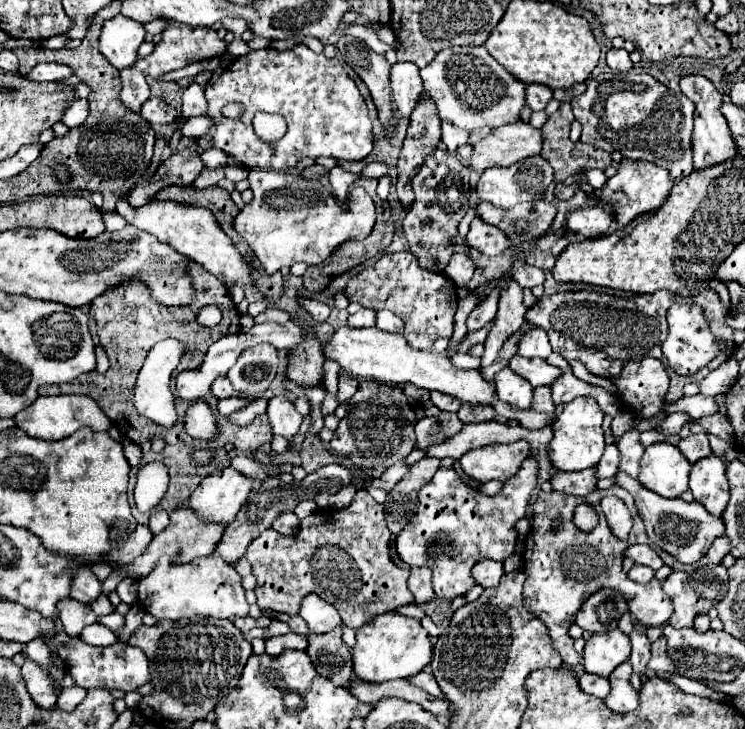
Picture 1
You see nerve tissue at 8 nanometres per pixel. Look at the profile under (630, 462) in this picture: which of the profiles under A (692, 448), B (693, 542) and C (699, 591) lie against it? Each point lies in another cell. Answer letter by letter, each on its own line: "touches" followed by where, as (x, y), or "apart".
A: apart
B: touches (627, 473)
C: apart

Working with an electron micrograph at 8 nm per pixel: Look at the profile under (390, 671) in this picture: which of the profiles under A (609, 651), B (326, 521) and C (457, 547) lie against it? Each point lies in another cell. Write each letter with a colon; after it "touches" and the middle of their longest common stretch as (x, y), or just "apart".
A: apart
B: touches (376, 616)
C: apart

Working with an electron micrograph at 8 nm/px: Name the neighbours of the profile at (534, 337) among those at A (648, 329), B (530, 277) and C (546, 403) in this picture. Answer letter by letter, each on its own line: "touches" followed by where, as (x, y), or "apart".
A: touches (547, 335)
B: apart
C: apart

